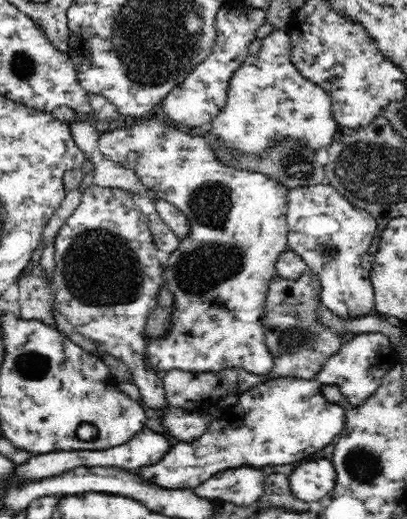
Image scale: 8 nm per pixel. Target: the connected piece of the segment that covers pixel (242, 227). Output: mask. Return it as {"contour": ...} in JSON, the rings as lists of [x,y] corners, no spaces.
{"contour":[[[143,118],[141,121],[135,121],[132,125],[128,125],[128,127],[116,127],[111,131],[106,130],[105,132],[99,137],[99,152],[106,159],[120,163],[126,169],[135,171],[138,179],[142,181],[142,185],[146,185],[148,189],[154,190],[158,198],[162,198],[172,203],[172,205],[177,206],[189,218],[189,236],[186,236],[185,239],[179,238],[180,245],[178,249],[169,253],[165,265],[165,284],[173,295],[171,327],[165,334],[166,336],[148,341],[146,353],[146,364],[148,364],[148,368],[160,374],[168,373],[172,369],[191,373],[216,373],[231,368],[244,369],[246,372],[254,374],[257,377],[269,373],[270,369],[273,369],[274,359],[270,356],[265,345],[262,317],[266,307],[265,301],[270,280],[276,276],[276,263],[280,254],[288,249],[287,235],[289,225],[287,224],[286,216],[289,205],[287,202],[288,189],[286,189],[286,186],[268,176],[262,175],[260,172],[239,171],[238,168],[232,167],[232,165],[226,165],[220,158],[219,150],[209,142],[208,138],[205,136],[202,137],[202,135],[190,135],[190,133],[186,133],[182,129],[176,129],[160,119]]]}

